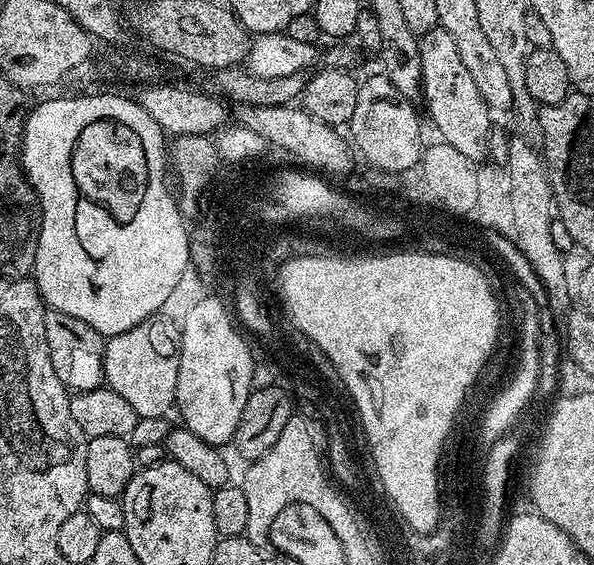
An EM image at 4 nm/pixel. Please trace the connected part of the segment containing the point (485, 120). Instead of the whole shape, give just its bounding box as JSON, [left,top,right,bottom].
[419,27,493,162]

